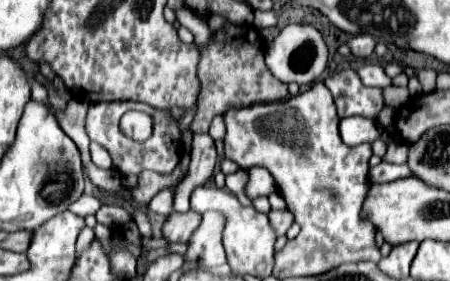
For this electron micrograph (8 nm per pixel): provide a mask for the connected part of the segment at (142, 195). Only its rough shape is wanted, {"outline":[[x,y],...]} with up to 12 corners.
{"outline":[[184,167],[170,175],[140,173],[140,185],[132,197],[144,205],[164,187],[176,185],[184,175]]}

